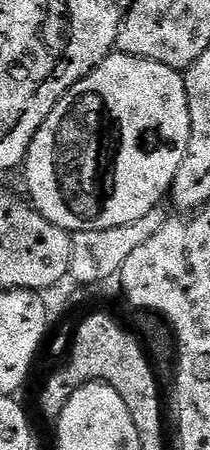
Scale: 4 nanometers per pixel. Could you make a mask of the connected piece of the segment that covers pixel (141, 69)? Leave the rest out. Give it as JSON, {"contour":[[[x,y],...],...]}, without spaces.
{"contour":[[[114,51],[106,61],[99,63],[97,69],[92,69],[84,79],[75,83],[75,87],[71,87],[57,100],[55,111],[51,111],[43,127],[39,127],[23,162],[25,185],[29,188],[28,200],[33,208],[43,215],[43,219],[55,223],[55,227],[66,229],[71,235],[83,231],[107,231],[107,227],[123,227],[123,223],[135,223],[135,219],[143,219],[147,211],[158,208],[162,204],[161,200],[164,197],[166,200],[170,196],[175,175],[179,175],[179,163],[183,163],[183,155],[187,155],[187,147],[190,143],[191,111],[187,103],[184,76],[178,70],[167,67],[163,63],[155,63]]]}

